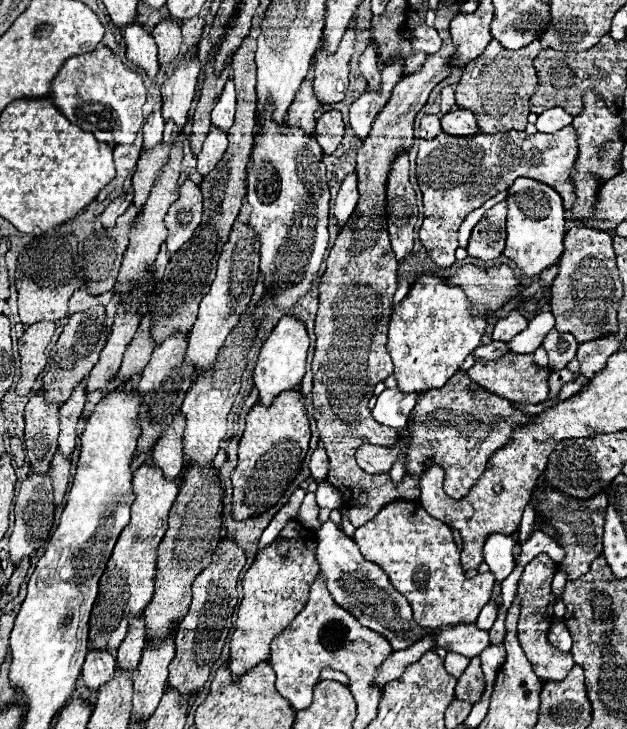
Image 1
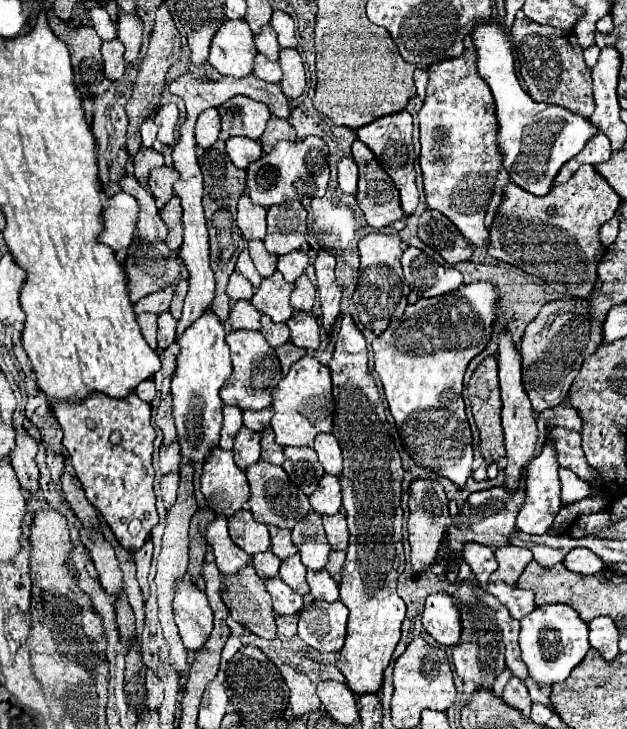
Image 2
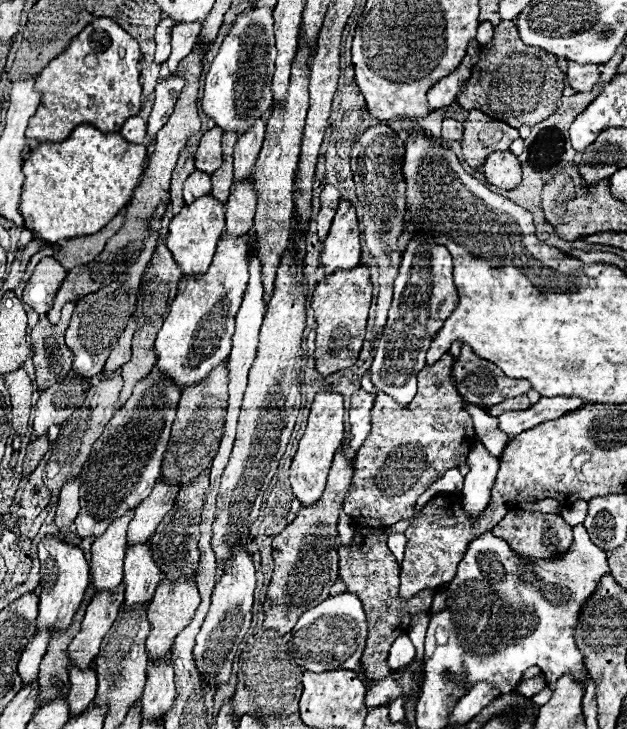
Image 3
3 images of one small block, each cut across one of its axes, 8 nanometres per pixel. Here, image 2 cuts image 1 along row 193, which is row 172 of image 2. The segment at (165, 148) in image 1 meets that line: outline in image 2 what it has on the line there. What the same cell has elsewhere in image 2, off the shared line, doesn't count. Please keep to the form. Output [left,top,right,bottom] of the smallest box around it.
[134,148,164,184]

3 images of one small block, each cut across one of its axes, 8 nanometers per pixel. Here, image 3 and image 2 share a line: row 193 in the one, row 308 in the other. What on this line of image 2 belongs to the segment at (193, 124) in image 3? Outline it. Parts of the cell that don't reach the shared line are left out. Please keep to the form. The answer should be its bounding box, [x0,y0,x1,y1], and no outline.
[134,288,174,314]

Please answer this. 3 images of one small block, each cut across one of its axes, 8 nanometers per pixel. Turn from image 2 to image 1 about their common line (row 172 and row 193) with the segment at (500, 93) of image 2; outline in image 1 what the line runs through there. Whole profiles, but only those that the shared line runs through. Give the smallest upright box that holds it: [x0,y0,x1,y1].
[504,178,566,276]

